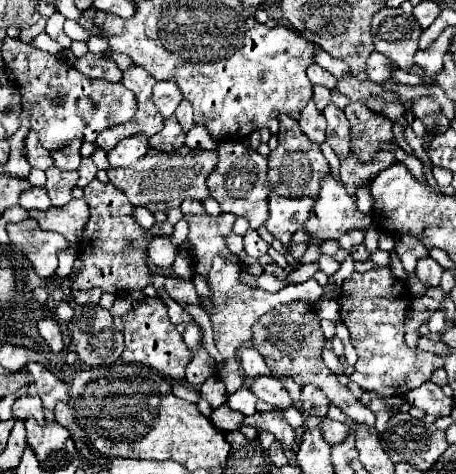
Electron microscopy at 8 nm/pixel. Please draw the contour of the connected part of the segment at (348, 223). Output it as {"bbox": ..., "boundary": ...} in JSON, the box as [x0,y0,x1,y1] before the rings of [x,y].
{"bbox":[303,176,371,242],"boundary":[[[333,176],[323,178],[317,202],[311,208],[303,230],[309,234],[311,242],[327,242],[343,236],[355,226],[369,228],[371,216],[357,210],[353,198],[347,194],[341,182],[337,182]]]}

